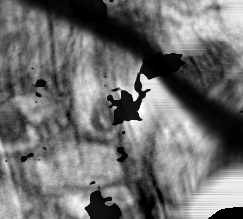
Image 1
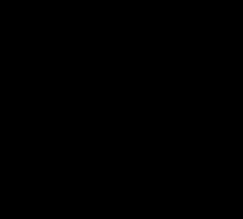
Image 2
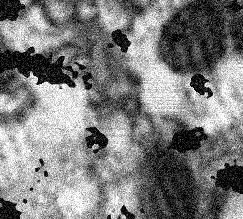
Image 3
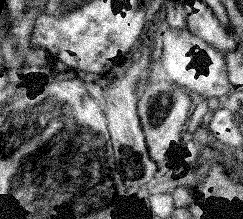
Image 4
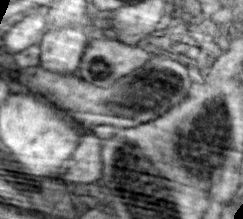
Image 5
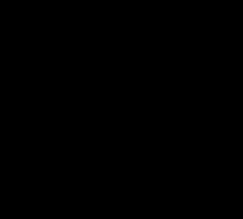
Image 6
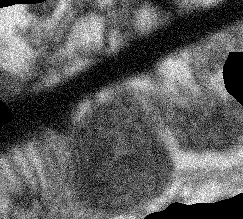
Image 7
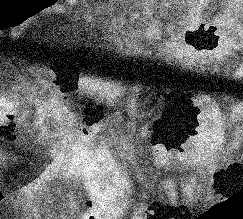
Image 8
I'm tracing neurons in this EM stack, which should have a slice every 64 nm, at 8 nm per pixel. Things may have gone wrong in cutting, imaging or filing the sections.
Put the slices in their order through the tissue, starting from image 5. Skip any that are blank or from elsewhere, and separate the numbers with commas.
5, 1, 4, 7, 8, 3

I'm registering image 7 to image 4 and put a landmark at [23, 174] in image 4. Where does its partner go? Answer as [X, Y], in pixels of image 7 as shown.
[157, 163]

